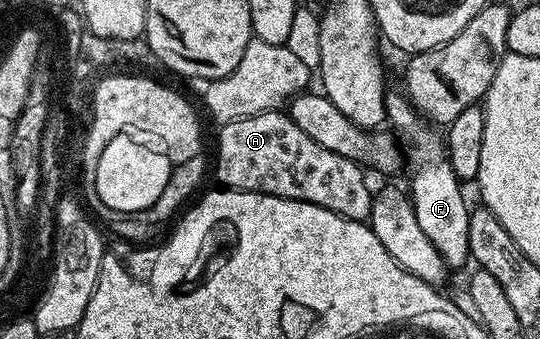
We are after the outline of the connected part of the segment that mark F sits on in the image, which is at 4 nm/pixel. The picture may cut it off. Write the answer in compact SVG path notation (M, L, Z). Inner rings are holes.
M390 91L386 94L386 121L400 138L405 160L414 161L414 174L410 177L408 194L415 207L416 220L424 235L443 257L443 263L451 270L458 269L465 261L471 260L468 247L471 206L466 205L466 197L462 194L463 186L450 166L443 134L438 134L439 130L414 108L409 97L398 93Z

